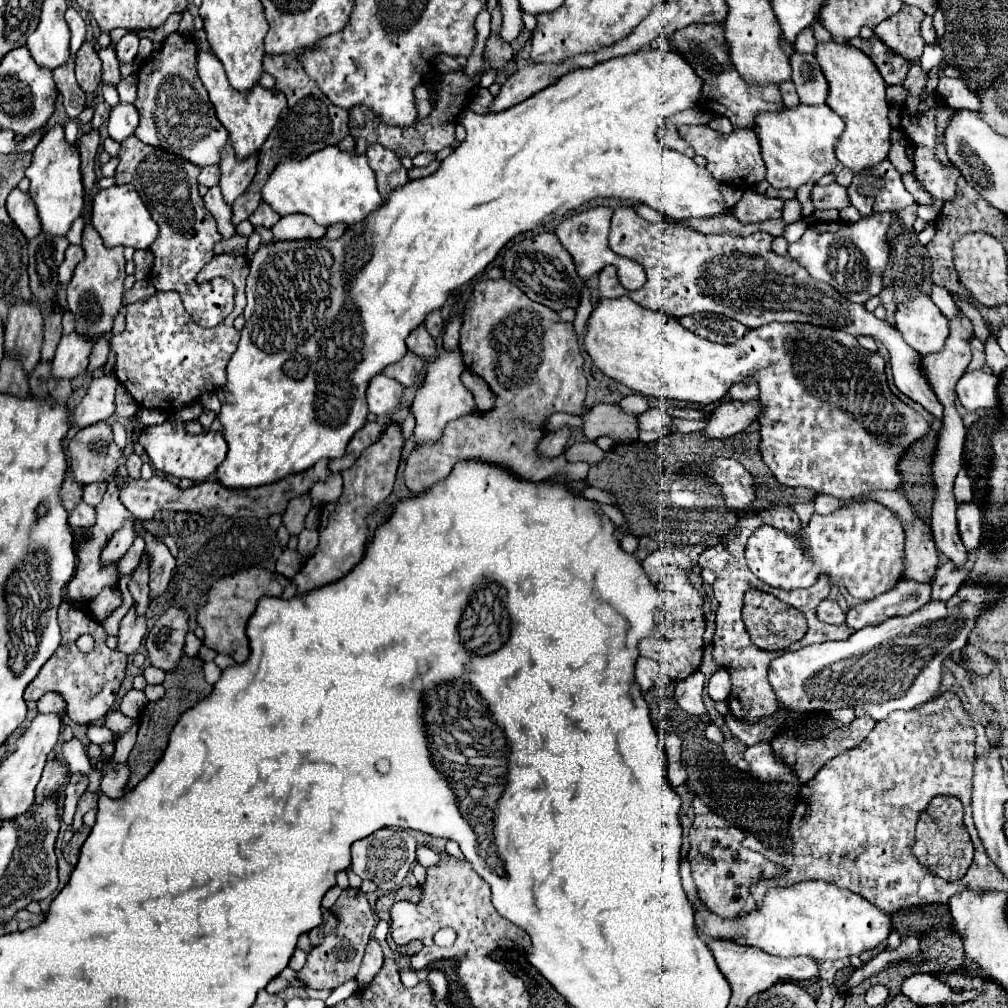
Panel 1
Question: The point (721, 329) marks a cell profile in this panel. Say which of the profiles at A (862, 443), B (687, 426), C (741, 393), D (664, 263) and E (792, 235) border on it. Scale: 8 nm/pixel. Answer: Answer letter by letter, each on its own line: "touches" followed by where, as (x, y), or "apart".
A: touches (708, 339)
B: apart
C: apart
D: touches (717, 314)
E: apart

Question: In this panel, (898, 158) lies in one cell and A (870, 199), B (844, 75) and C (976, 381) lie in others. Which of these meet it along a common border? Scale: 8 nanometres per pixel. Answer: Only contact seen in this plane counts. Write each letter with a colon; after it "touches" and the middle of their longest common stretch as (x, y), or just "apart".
A: touches (893, 166)
B: touches (889, 144)
C: apart

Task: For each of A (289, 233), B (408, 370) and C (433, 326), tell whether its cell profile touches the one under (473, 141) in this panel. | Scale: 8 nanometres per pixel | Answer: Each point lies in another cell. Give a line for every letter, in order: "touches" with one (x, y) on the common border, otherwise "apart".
A: touches (299, 238)
B: touches (394, 361)
C: touches (428, 313)

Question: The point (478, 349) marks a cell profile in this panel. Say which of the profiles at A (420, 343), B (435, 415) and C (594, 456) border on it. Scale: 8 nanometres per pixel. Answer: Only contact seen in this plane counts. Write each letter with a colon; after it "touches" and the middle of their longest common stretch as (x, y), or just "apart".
A: apart
B: touches (445, 426)
C: touches (574, 462)

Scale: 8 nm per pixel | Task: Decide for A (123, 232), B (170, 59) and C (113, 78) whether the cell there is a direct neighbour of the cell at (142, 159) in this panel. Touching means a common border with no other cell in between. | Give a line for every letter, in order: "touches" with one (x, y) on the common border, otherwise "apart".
A: touches (145, 207)
B: touches (166, 150)
C: apart

